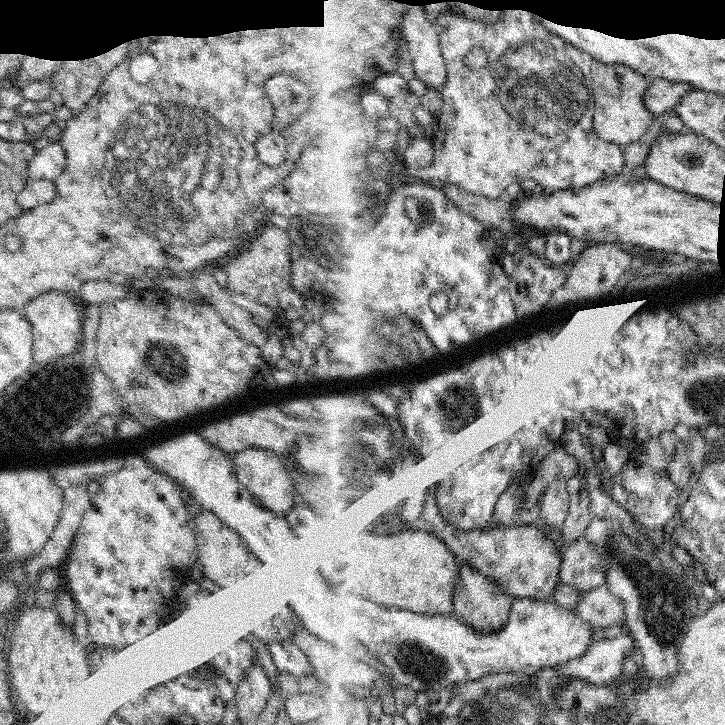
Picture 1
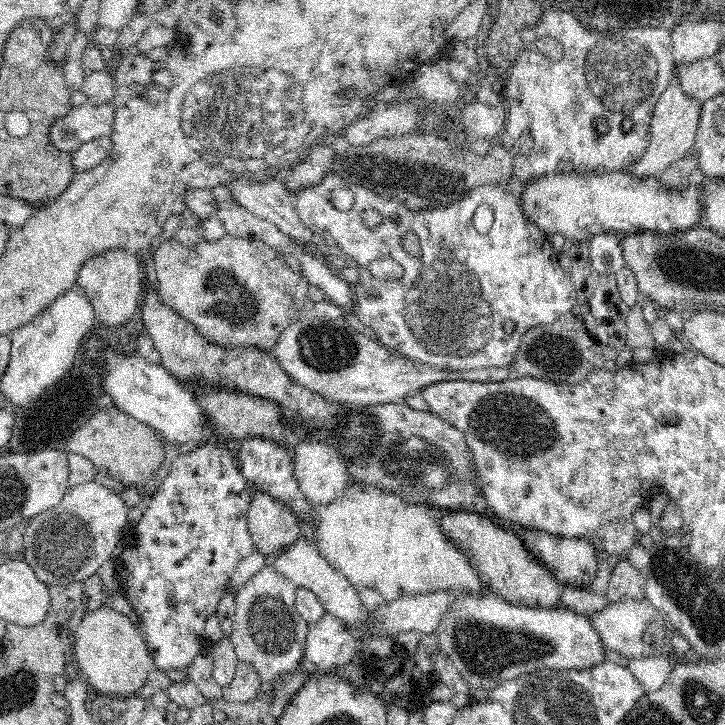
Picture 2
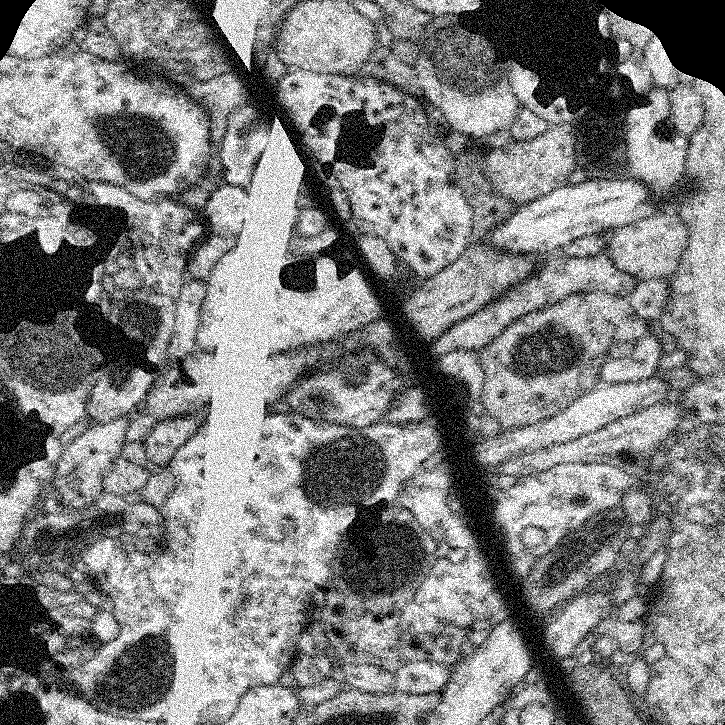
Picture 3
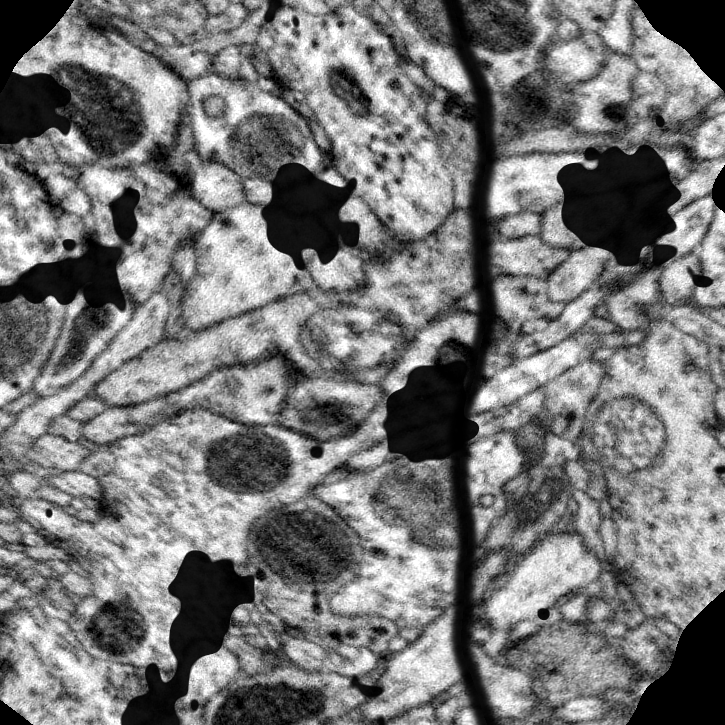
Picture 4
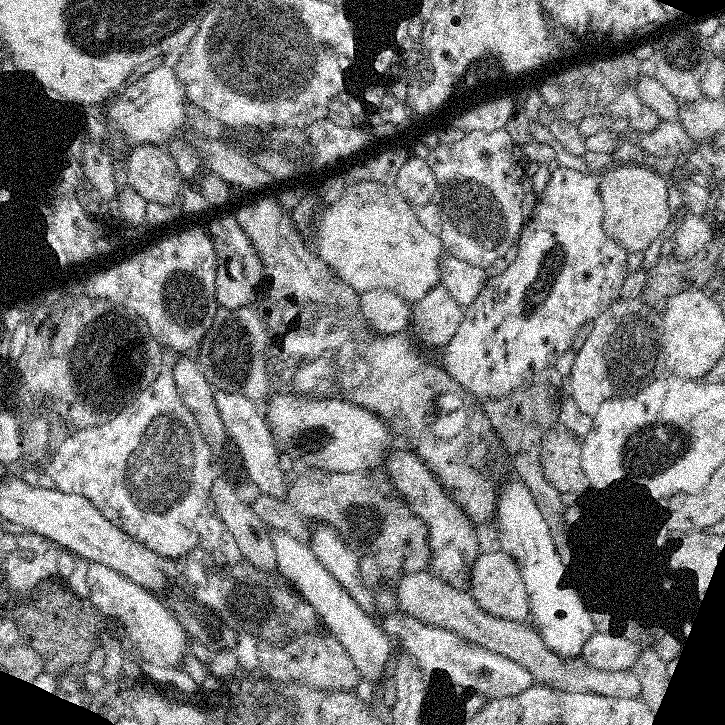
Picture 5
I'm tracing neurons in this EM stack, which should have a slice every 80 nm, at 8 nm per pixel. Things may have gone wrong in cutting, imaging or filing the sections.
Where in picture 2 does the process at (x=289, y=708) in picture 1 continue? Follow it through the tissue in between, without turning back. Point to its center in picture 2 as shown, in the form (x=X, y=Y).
(x=328, y=647)

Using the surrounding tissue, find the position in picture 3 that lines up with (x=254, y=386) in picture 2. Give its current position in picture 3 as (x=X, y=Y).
(x=461, y=322)

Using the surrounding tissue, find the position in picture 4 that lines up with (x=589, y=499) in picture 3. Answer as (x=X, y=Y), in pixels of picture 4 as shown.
(x=530, y=461)

